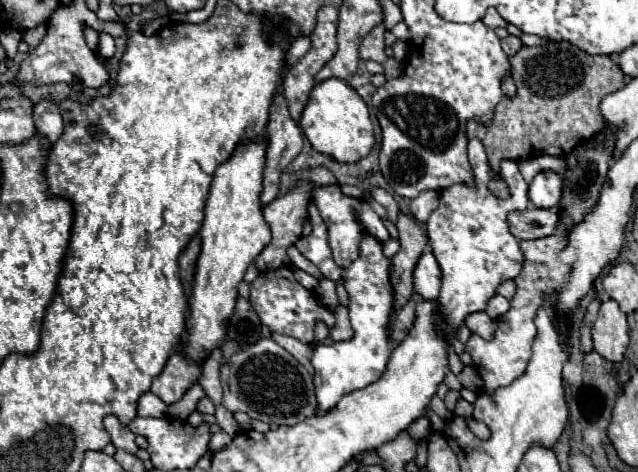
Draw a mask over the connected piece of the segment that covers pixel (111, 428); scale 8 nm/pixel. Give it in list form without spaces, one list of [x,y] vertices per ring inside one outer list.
[[[106,416],[104,418],[104,426],[106,426],[108,434],[112,436],[112,444],[116,448],[122,448],[122,450],[126,450],[130,454],[138,452],[138,446],[134,444],[134,434],[130,432],[128,426],[122,426],[116,416]]]

